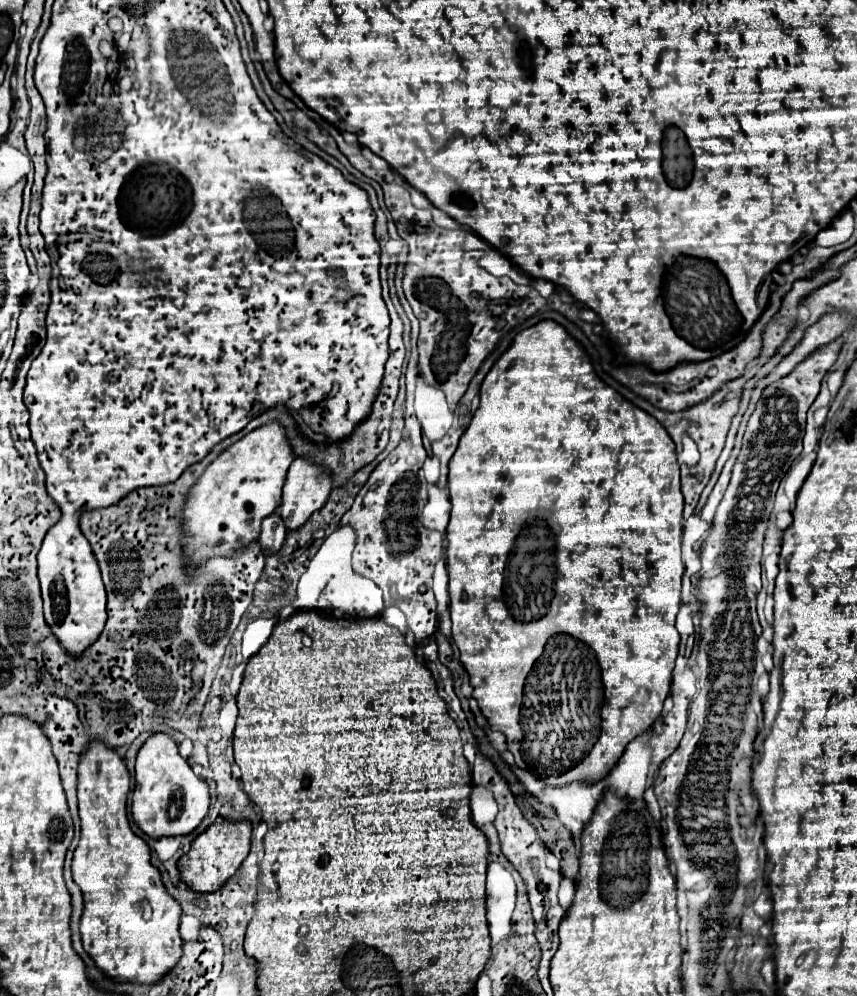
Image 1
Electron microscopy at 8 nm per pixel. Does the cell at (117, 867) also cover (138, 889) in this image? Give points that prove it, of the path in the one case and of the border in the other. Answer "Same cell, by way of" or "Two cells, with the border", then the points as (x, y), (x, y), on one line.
Same cell, by way of (122, 880)

